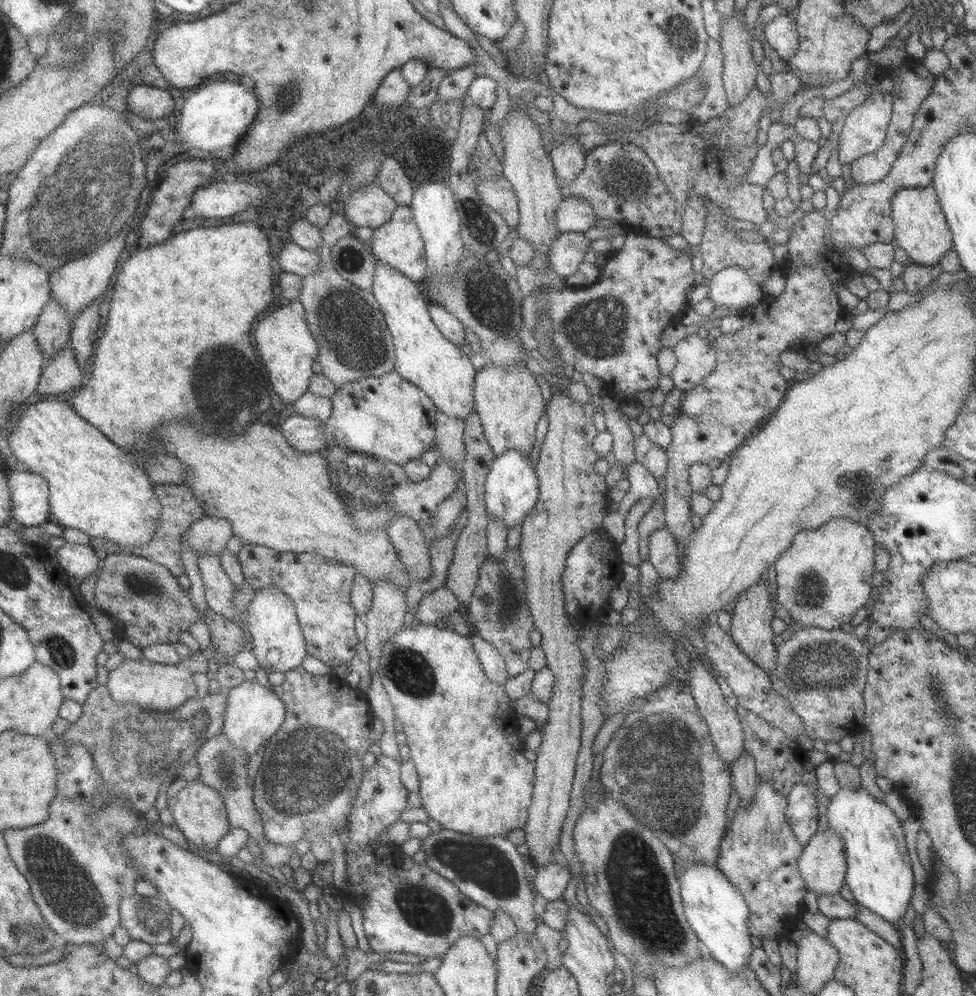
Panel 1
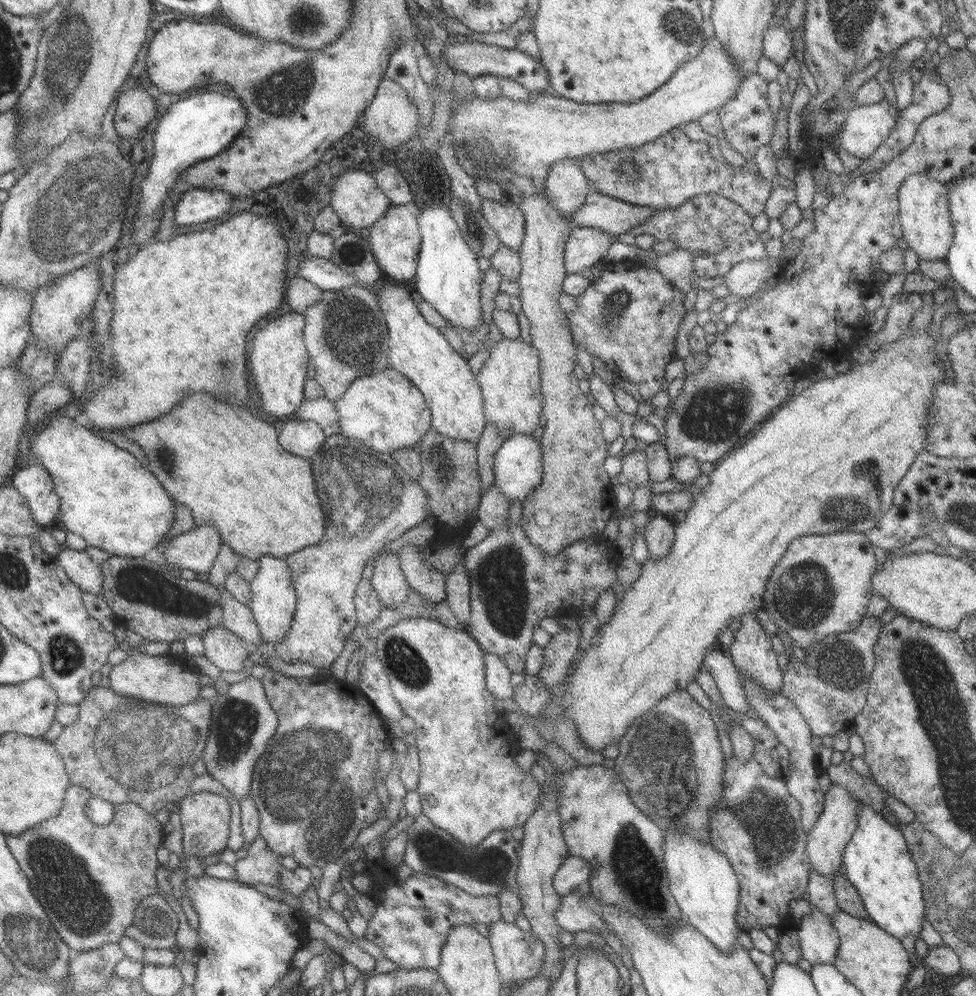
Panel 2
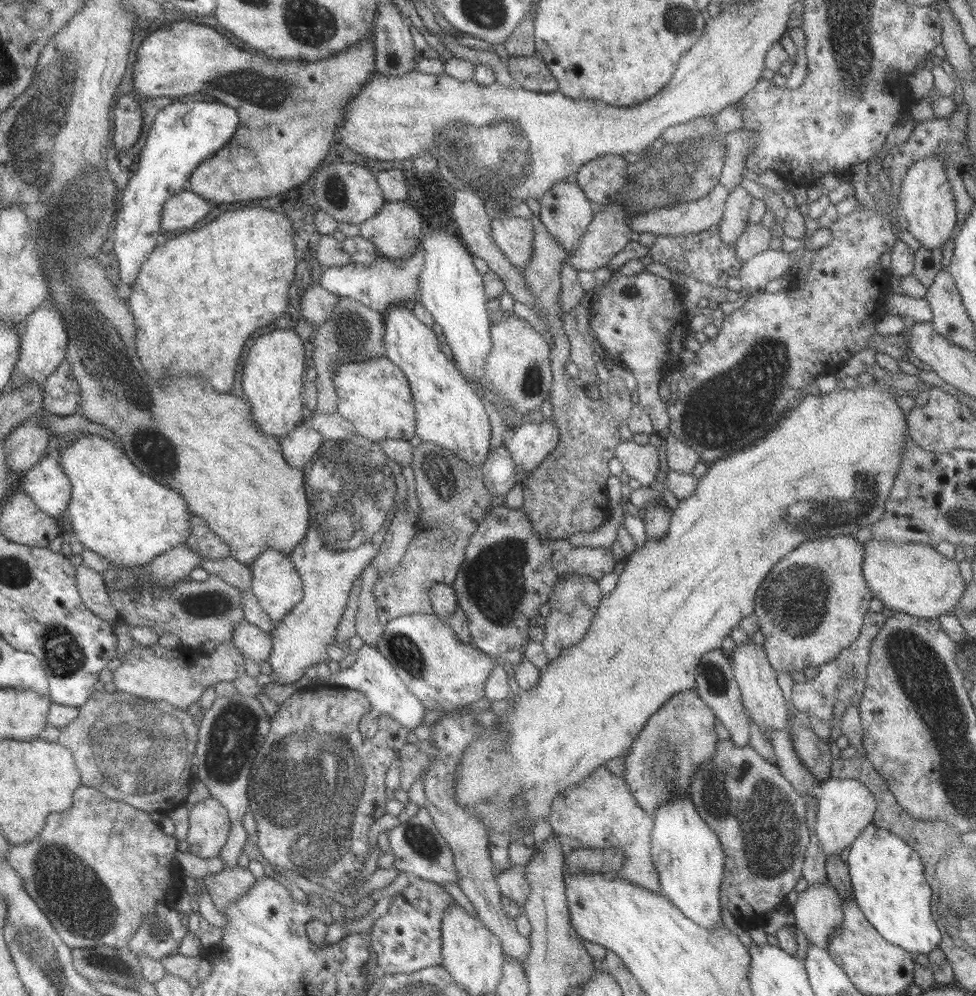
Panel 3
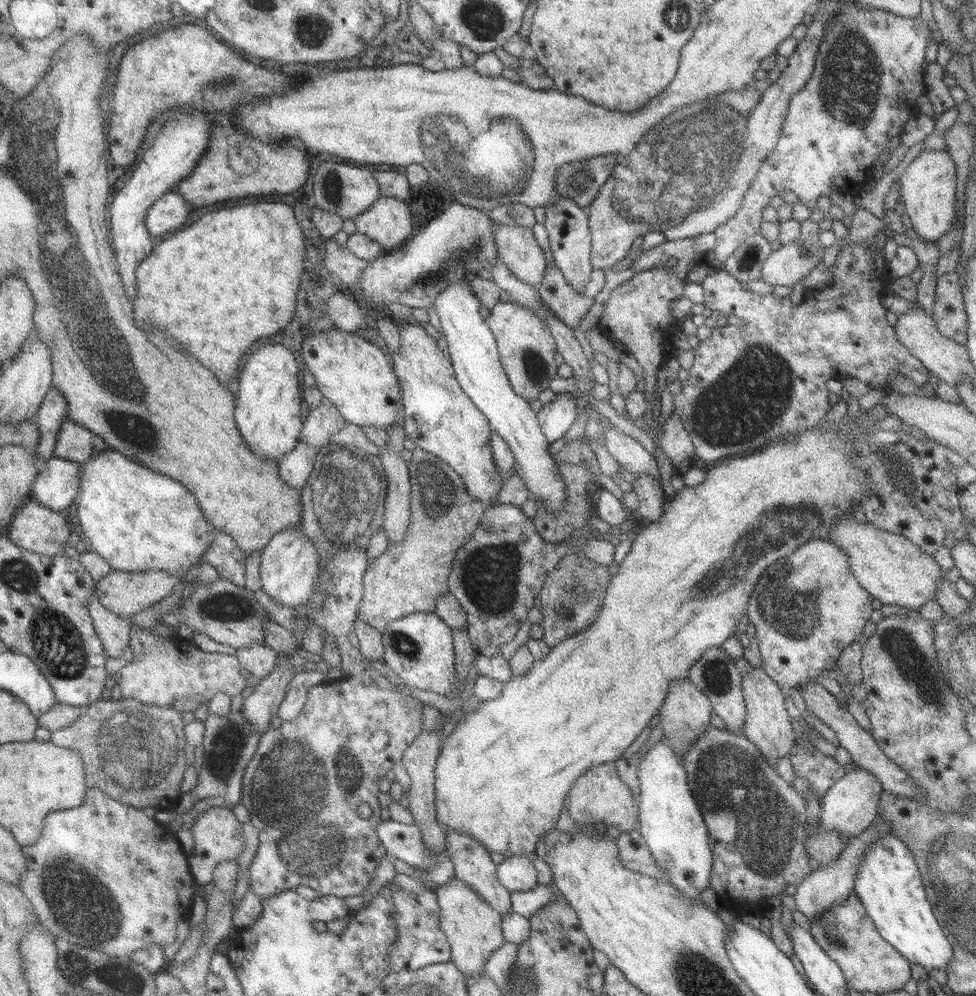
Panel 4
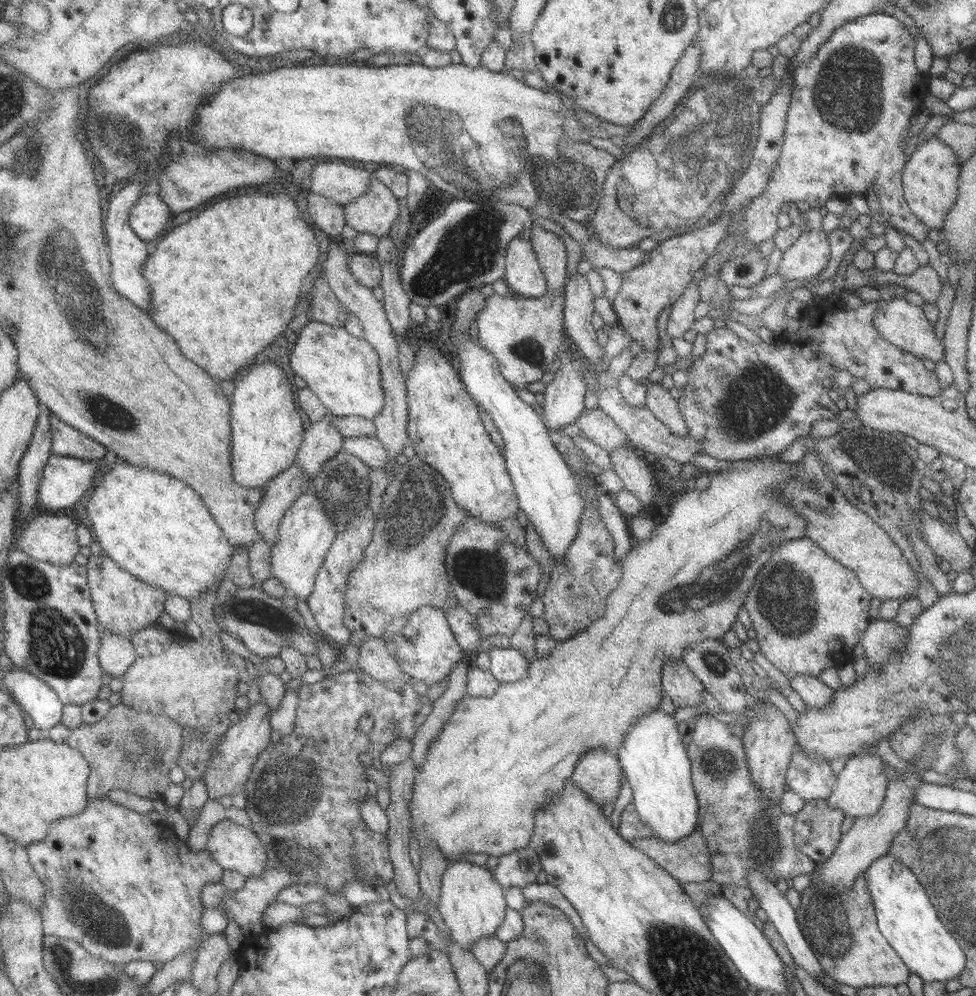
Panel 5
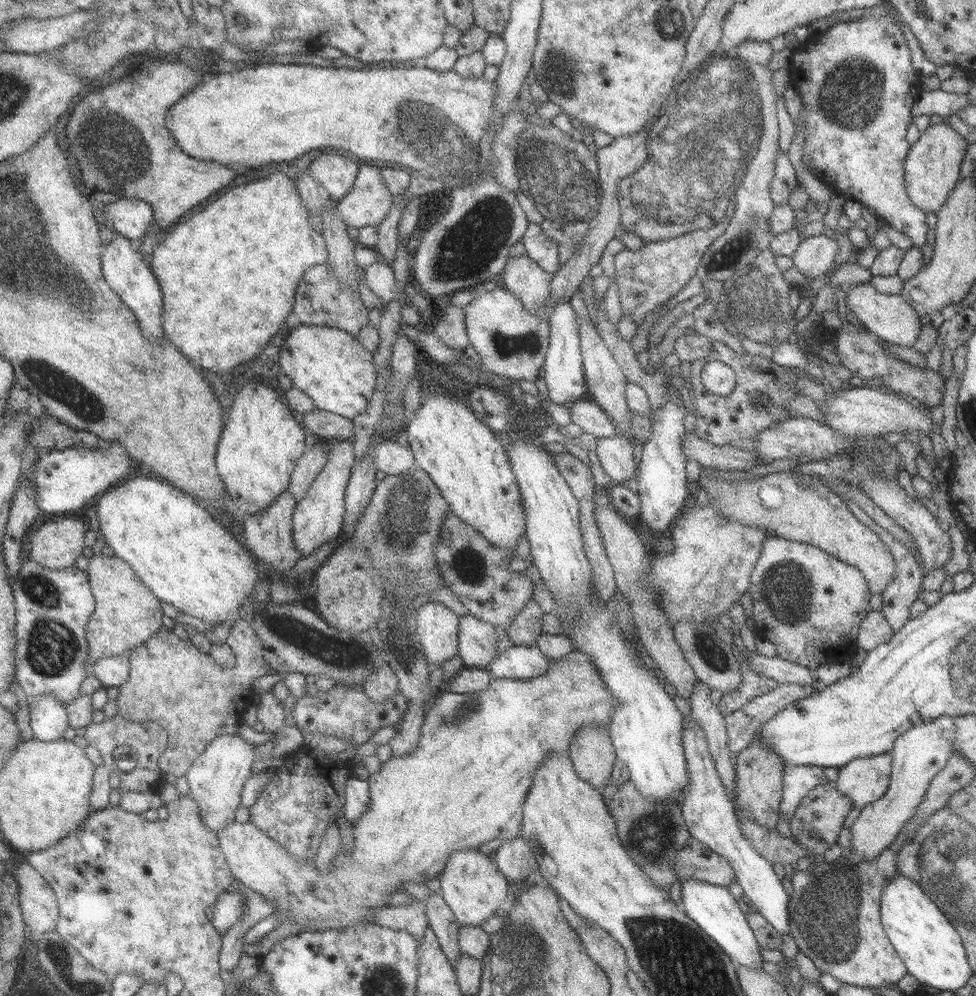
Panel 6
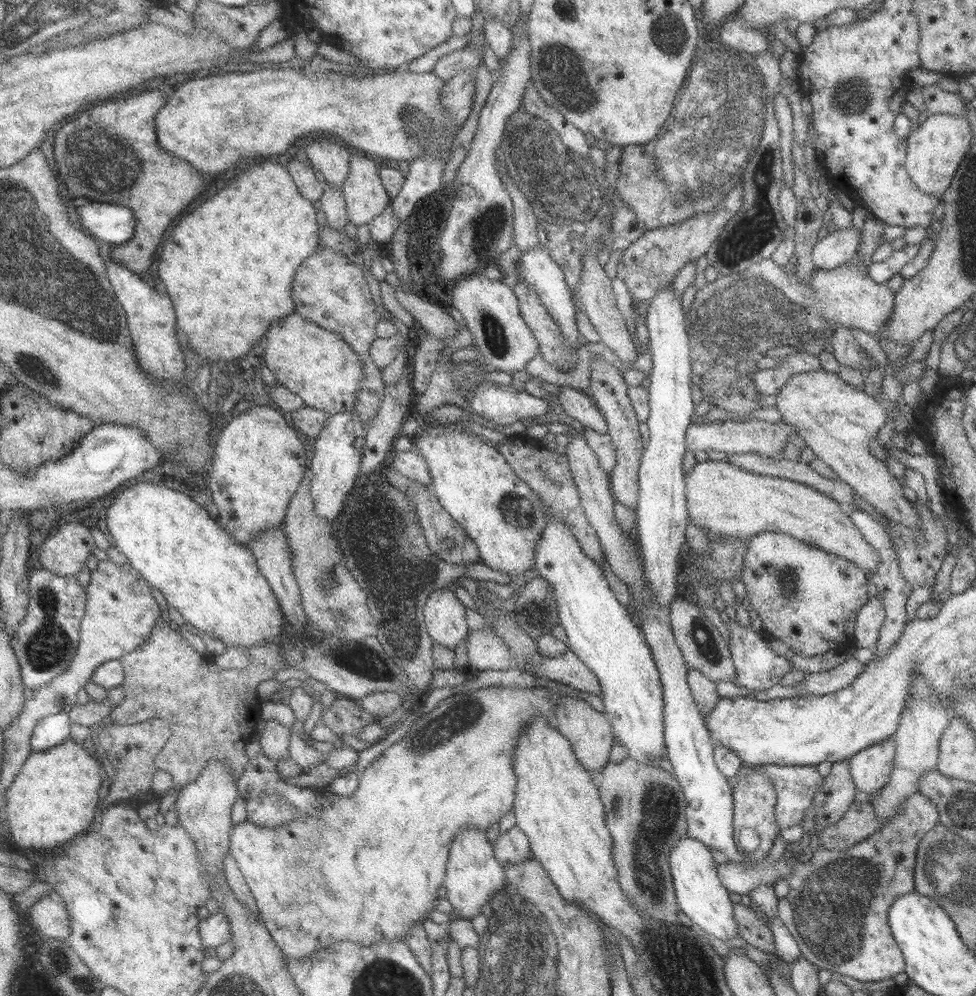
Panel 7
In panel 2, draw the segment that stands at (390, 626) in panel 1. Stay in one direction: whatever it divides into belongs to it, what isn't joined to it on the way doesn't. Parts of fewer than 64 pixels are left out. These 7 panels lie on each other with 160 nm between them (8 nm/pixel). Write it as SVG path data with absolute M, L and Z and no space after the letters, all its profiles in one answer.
M382 553L372 565L371 583L381 600L382 607L396 608L397 604L407 599L412 589L401 569L399 554Z

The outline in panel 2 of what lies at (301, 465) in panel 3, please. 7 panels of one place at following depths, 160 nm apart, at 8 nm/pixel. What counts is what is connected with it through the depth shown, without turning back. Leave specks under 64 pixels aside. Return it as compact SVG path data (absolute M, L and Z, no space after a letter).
M292 417L281 432L281 443L292 454L313 459L322 450L328 437L321 424Z

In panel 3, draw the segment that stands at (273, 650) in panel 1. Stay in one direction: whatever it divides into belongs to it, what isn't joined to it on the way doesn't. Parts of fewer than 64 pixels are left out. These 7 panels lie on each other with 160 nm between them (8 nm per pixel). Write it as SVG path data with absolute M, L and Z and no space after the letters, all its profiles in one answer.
M269 548L252 566L254 573L254 591L260 597L261 603L268 614L280 624L290 615L307 595L303 574L299 571L292 554L282 552L277 548Z

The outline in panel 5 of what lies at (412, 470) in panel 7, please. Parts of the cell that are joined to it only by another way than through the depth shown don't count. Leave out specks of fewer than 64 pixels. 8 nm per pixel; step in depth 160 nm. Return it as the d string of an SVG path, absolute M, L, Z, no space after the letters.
M346 436L342 451L352 453L364 464L375 469L384 469L389 461L388 451L375 436L355 436L354 438Z

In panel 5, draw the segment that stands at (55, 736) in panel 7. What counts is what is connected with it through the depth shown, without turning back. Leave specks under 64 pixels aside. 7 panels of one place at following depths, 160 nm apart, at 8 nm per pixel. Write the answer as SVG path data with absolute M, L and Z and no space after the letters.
M14 665L12 671L4 674L2 684L16 696L42 733L48 734L63 722L66 705L59 692L45 680Z

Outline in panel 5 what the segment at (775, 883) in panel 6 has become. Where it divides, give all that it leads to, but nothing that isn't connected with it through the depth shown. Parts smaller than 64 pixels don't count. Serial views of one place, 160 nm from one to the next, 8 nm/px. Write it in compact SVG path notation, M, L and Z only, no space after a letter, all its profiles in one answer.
M750 870L750 872L748 872L748 879L750 879L748 884L753 894L752 898L756 899L759 902L759 908L762 908L762 910L766 912L768 921L773 922L773 925L784 939L796 964L804 968L815 980L822 975L826 975L819 963L819 959L816 958L814 951L809 946L809 942L805 939L804 934L802 934L794 908L790 905L786 895L783 895L782 892L776 888L776 885L770 882L760 870Z

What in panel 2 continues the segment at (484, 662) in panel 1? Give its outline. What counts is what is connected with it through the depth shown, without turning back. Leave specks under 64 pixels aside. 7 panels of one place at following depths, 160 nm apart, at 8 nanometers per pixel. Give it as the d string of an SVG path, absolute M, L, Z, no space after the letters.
M485 653L485 681L487 689L496 699L513 698L514 686L510 683L511 670L500 656Z

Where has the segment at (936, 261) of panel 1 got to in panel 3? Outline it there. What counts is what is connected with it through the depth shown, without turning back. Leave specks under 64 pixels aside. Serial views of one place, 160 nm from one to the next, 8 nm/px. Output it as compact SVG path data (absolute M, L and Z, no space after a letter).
M935 156L917 160L908 167L899 192L900 213L906 216L908 232L919 240L922 248L942 248L956 228L956 201L948 180L945 164Z

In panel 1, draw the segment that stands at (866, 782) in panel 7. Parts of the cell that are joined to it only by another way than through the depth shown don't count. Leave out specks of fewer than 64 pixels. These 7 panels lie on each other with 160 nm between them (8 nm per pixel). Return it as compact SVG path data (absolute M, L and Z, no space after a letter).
M830 828L816 832L803 845L798 870L816 896L840 893L848 872L845 840Z

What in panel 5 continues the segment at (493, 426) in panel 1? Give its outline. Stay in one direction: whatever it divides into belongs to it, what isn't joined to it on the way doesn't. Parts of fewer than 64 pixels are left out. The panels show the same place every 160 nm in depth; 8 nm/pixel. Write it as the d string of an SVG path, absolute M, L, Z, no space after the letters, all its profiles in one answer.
M549 292L542 297L527 298L511 293L507 296L494 294L478 312L479 343L496 359L500 374L516 390L526 390L526 386L552 370L557 354L565 338L564 327L564 292Z

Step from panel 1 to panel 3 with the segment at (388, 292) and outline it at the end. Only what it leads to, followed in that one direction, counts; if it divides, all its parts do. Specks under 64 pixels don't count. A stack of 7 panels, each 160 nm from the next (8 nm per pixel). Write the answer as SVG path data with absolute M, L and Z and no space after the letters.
M397 305L397 307L387 310L383 315L386 317L387 326L385 336L387 351L385 355L404 372L412 390L416 419L415 435L420 437L421 442L437 444L467 464L481 467L491 450L491 420L484 409L484 402L474 392L471 382L456 368L456 363L453 364L442 352L437 334L416 318L410 305Z

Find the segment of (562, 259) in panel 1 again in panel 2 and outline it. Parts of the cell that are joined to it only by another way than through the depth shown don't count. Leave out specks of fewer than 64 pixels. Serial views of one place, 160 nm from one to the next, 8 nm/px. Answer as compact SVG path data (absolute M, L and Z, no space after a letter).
M572 226L564 252L567 274L580 273L599 262L604 262L612 247L612 235L599 228Z

